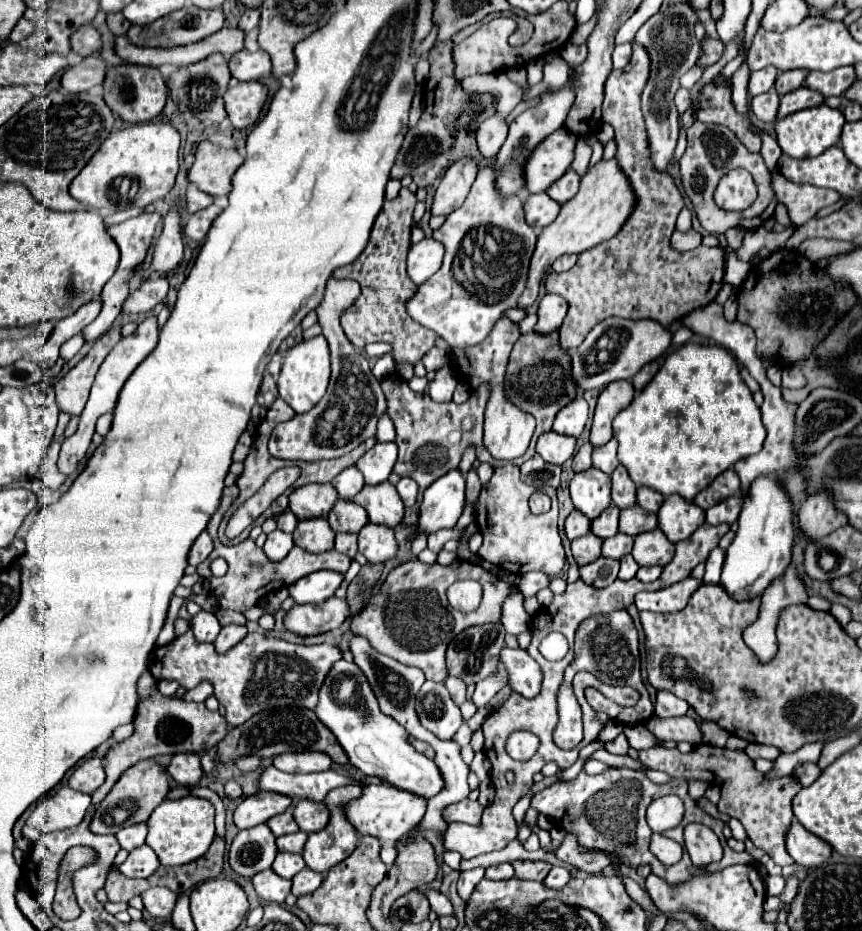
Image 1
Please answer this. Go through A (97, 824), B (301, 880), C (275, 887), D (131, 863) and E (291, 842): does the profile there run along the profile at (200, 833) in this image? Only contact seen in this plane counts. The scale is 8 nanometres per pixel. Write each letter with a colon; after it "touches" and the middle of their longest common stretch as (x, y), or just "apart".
A: touches (154, 809)
B: apart
C: apart
D: touches (154, 851)
E: apart

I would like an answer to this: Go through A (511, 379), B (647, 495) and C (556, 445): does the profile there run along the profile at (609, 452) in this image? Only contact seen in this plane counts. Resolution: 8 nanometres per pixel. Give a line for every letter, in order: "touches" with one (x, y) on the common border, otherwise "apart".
A: apart
B: apart
C: apart

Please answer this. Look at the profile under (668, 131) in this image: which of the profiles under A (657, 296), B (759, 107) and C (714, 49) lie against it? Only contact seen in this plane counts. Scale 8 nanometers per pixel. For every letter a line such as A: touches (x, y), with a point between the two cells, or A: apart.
A: touches (641, 108)
B: apart
C: touches (700, 52)

